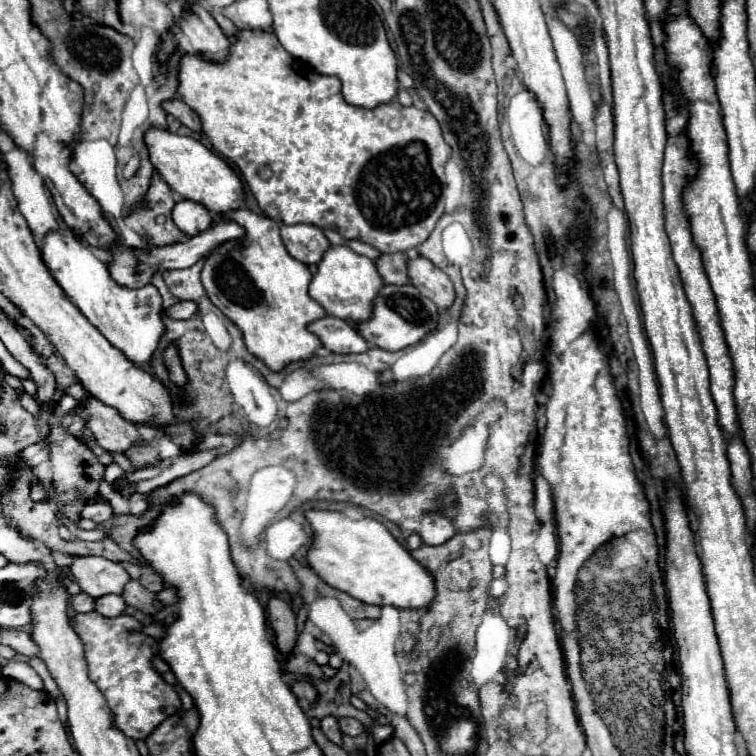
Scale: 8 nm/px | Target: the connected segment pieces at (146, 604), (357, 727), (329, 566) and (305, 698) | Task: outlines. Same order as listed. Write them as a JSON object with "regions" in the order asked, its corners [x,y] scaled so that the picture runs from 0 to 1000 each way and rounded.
{"regions":[[[[169,767],[161,783],[161,791],[169,802],[185,804],[193,812],[206,812],[212,807],[212,802],[204,794],[204,786],[196,783],[193,778],[188,778],[188,772],[183,767]]],[[[450,950],[447,955],[450,955],[450,966],[452,966],[452,971],[474,974],[474,971],[481,968],[481,960],[479,960],[474,952],[468,952],[468,950]]],[[[418,672],[405,675],[402,683],[415,706],[413,722],[405,730],[405,743],[439,778],[447,778],[484,799],[497,799],[497,802],[516,799],[524,804],[563,804],[569,799],[569,791],[574,791],[574,767],[569,757],[561,754],[553,743],[548,743],[548,738],[521,714],[521,709],[511,701],[505,690],[495,685],[463,688],[452,677],[418,675]]],[[[389,902],[384,910],[392,918],[392,923],[397,929],[397,937],[407,939],[410,931],[415,929],[415,923],[418,923],[418,910],[410,902]]]]}

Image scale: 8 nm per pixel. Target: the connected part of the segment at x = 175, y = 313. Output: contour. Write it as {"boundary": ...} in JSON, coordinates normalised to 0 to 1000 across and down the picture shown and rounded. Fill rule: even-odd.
{"boundary":[[[243,397],[243,399],[235,399],[235,402],[225,405],[225,407],[220,407],[217,415],[225,418],[225,421],[230,421],[230,423],[249,423],[251,418],[259,415],[259,402]]]}

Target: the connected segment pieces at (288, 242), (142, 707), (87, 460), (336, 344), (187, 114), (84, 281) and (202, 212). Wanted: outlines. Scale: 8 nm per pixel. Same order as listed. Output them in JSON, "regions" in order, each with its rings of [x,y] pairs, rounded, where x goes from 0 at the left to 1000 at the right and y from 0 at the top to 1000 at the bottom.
{"regions":[[[[389,296],[373,299],[373,320],[381,336],[402,349],[415,349],[426,341],[426,331],[437,325],[429,307],[413,296]]],[[[116,810],[101,812],[93,828],[111,852],[119,899],[138,918],[151,947],[151,963],[161,966],[175,979],[193,979],[206,960],[241,937],[233,910],[220,905],[198,881],[201,868],[209,862],[209,847],[190,841],[188,825],[180,817],[169,812],[140,817],[130,810]]],[[[69,558],[66,563],[66,582],[71,585],[66,606],[48,618],[52,635],[56,640],[71,643],[74,661],[79,667],[79,677],[87,680],[93,688],[106,688],[106,675],[111,664],[108,659],[119,659],[130,651],[130,638],[138,630],[138,616],[130,611],[130,606],[101,579],[93,579],[77,561]]],[[[429,418],[423,423],[415,423],[407,437],[418,442],[429,460],[447,468],[466,468],[466,466],[484,466],[487,452],[468,437],[468,431],[458,423],[450,423],[444,418]]],[[[230,130],[230,132],[217,132],[214,135],[214,146],[220,148],[220,151],[228,151],[230,156],[235,156],[243,167],[249,167],[251,172],[262,172],[265,175],[265,159],[262,159],[262,153],[241,135],[241,132],[235,132],[235,130]]],[[[66,304],[56,312],[56,344],[69,362],[69,368],[77,373],[77,378],[85,384],[85,389],[106,407],[106,413],[140,444],[146,455],[151,455],[156,463],[167,468],[172,479],[180,484],[193,484],[209,458],[209,450],[217,439],[214,429],[214,392],[206,378],[193,376],[190,381],[161,381],[156,378],[143,357],[140,349],[124,339],[124,333],[103,315],[87,307]]],[[[254,265],[233,267],[228,275],[228,291],[246,312],[265,310],[280,299],[280,283],[267,270]]]]}

